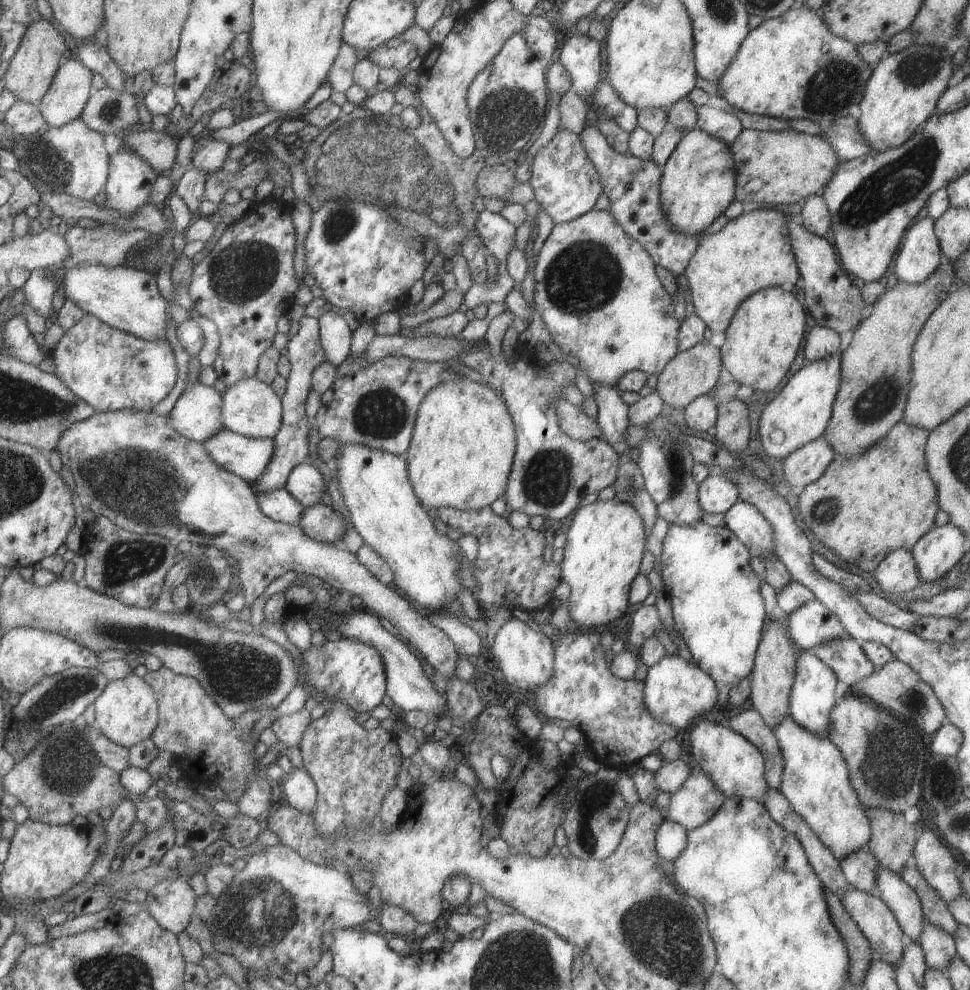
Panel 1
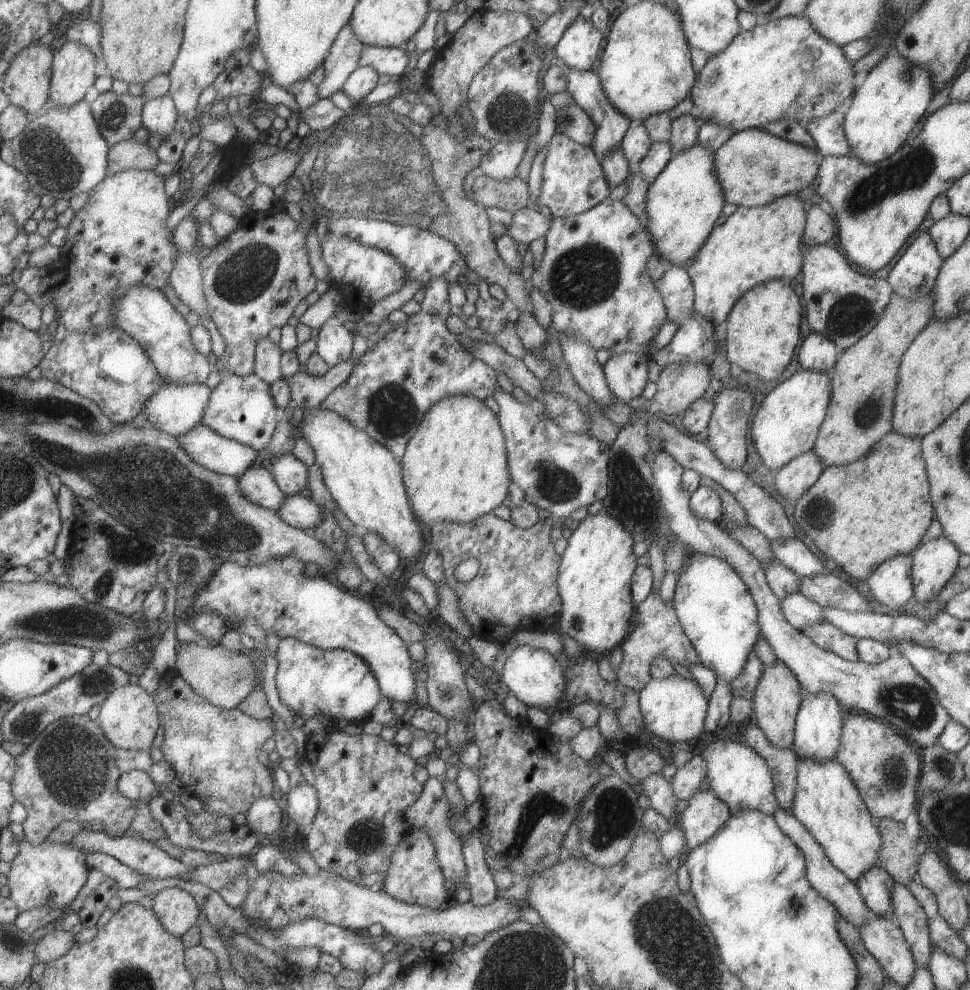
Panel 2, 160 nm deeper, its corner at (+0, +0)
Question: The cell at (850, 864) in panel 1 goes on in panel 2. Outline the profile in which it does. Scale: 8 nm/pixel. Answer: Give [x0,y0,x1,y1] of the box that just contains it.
[855,864,893,917]

